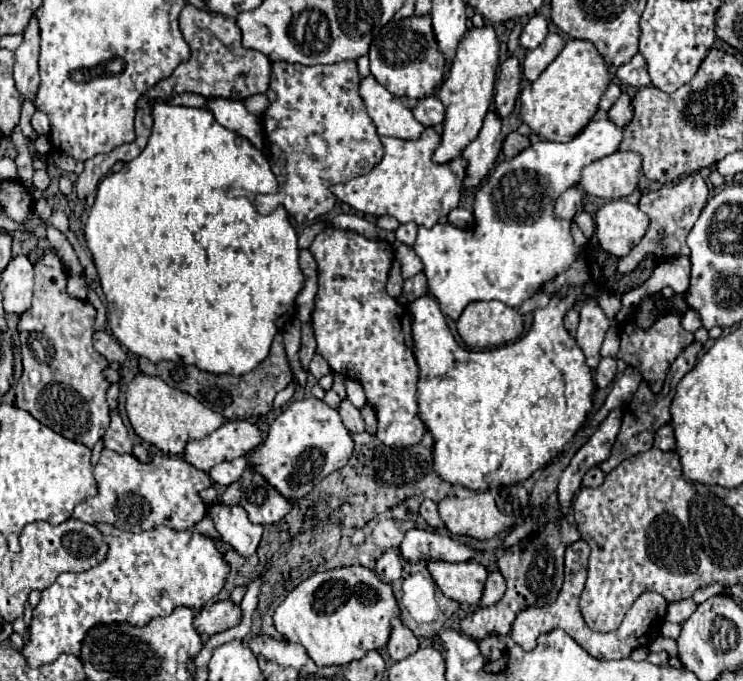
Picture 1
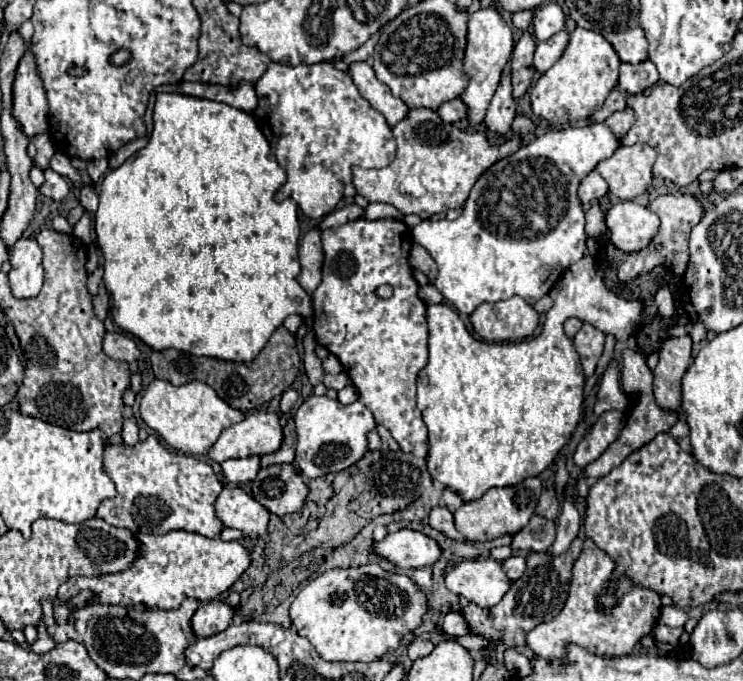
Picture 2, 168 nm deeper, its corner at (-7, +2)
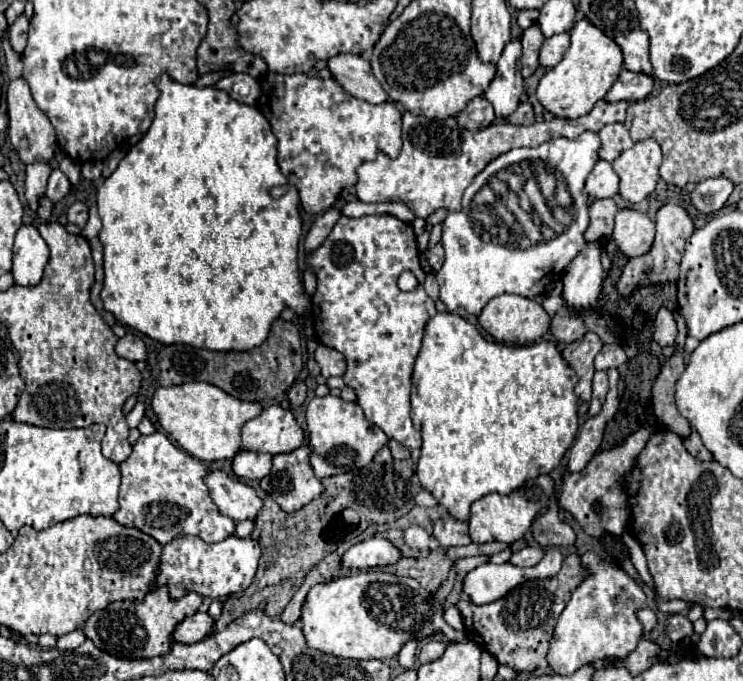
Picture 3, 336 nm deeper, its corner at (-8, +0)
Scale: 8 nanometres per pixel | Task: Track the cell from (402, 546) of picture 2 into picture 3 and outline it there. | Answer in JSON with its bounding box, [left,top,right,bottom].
[341,537,401,569]

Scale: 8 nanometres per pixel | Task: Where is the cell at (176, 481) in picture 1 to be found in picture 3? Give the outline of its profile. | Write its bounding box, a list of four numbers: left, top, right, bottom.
[113,431,235,545]

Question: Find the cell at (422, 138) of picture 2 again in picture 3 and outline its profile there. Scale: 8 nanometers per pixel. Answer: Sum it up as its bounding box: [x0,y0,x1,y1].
[357,101,627,219]

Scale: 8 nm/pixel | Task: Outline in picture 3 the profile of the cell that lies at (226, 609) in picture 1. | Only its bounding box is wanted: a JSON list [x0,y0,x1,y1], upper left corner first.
[171,611,213,645]

